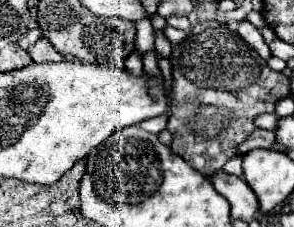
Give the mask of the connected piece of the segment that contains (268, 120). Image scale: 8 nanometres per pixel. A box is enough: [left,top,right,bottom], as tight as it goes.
[256,114,278,130]

